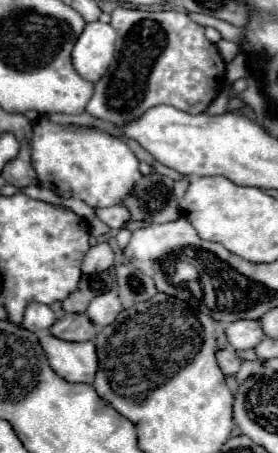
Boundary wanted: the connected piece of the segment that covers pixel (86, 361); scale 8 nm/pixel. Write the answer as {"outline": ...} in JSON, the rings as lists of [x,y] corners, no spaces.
{"outline":[[[43,336],[41,338],[41,346],[49,358],[51,368],[65,378],[67,382],[85,382],[85,384],[93,384],[93,374],[97,374],[97,352],[93,342],[65,342],[59,340],[55,336]]]}

